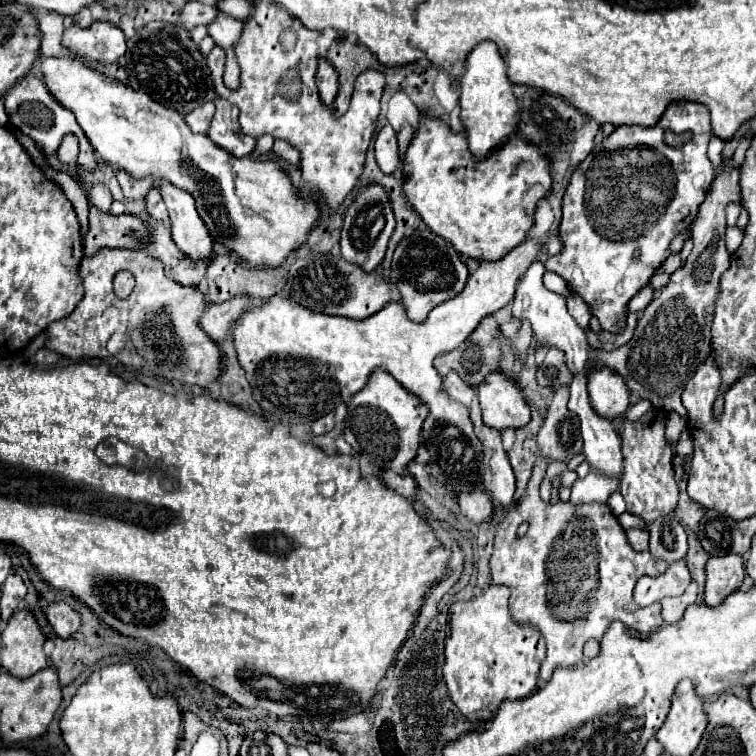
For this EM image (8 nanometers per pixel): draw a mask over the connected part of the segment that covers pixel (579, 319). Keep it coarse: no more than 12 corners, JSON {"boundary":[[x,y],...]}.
{"boundary":[[576,294],[568,298],[568,312],[584,326],[592,318],[586,302]]}

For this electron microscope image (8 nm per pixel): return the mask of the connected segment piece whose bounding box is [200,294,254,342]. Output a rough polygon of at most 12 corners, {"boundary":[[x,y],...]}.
{"boundary":[[252,298],[210,304],[200,326],[212,340],[232,334],[236,318],[250,310]]}

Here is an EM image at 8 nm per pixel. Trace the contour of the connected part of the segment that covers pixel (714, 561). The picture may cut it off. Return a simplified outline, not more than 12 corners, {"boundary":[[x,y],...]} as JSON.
{"boundary":[[710,556],[704,602],[712,608],[740,588],[744,560]]}

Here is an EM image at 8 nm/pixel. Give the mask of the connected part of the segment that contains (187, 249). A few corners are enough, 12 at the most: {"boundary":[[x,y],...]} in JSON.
{"boundary":[[166,180],[158,188],[172,238],[194,262],[214,258],[214,240],[194,198]]}

